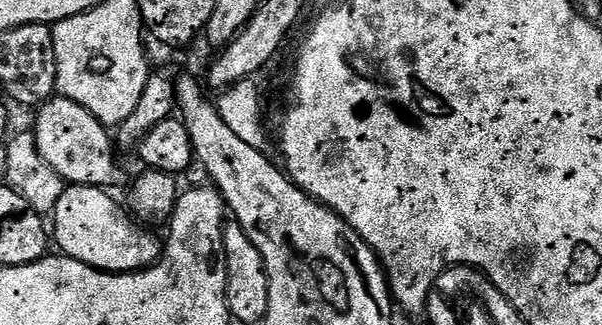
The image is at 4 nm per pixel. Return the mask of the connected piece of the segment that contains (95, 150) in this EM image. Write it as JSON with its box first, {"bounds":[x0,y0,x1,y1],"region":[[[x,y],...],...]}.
{"bounds":[32,97,121,189],"region":[[[64,97],[48,99],[40,104],[37,113],[37,127],[32,128],[32,133],[37,139],[39,153],[43,153],[43,161],[47,161],[66,184],[113,189],[121,179],[121,171],[113,156],[114,140],[105,124],[83,109],[83,105]]]}

